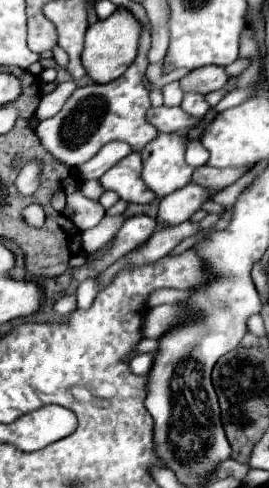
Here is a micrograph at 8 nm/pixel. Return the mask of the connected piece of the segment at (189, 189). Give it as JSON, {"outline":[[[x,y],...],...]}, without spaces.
{"outline":[[[187,184],[181,190],[165,196],[159,204],[159,216],[157,216],[157,230],[161,230],[163,224],[175,226],[185,222],[195,212],[200,210],[201,204],[205,202],[209,194],[197,186],[197,184]]]}

